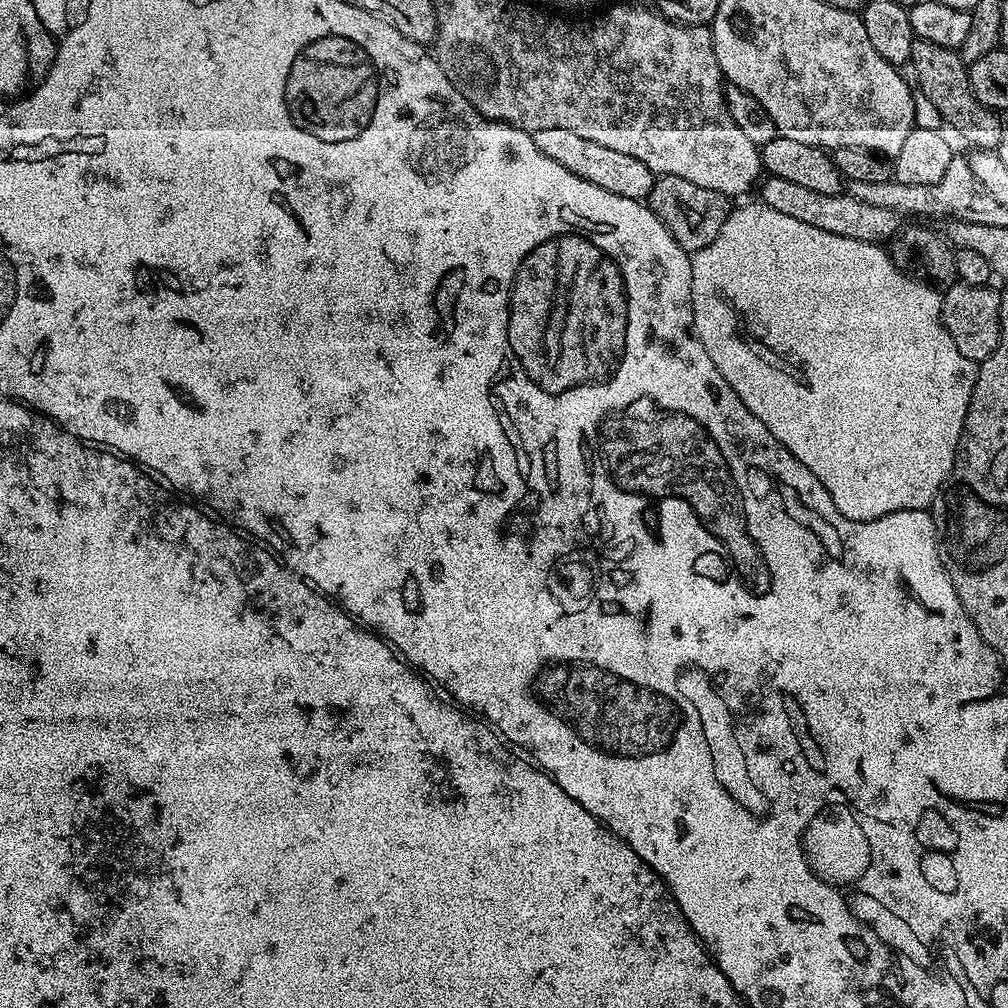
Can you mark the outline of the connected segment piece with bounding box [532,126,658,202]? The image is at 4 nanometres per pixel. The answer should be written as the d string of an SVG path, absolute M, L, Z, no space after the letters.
M557 126L551 130L538 130L532 133L534 146L546 154L546 158L558 162L558 166L566 166L570 174L578 174L586 182L594 182L594 186L602 186L602 190L610 190L610 194L618 194L618 198L630 198L641 202L647 201L650 190L657 180L657 173L646 166L646 162L638 162L630 154L621 154L618 150L609 150L599 142L590 142L590 138L581 138L570 130L562 130Z

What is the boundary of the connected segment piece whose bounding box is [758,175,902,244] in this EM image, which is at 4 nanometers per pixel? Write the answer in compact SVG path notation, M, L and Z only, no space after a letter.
M765 175L759 185L759 192L759 199L770 206L770 210L778 210L778 214L798 218L798 222L806 222L806 226L814 226L818 230L826 230L826 234L842 234L842 238L880 244L891 241L902 228L900 215L894 210L886 210L886 206L870 206L867 202L858 202L858 198L847 194L818 194L807 186L789 182L787 178Z

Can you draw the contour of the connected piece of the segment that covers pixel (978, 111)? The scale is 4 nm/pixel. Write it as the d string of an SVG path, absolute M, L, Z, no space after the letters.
M916 40L912 47L910 63L918 74L915 87L938 109L941 121L949 124L966 143L972 144L976 150L994 150L998 146L998 138L1002 138L1002 130L1006 127L1005 121L993 112L991 108L982 106L970 86L968 65L960 56L959 51L946 46L934 46L934 42Z

